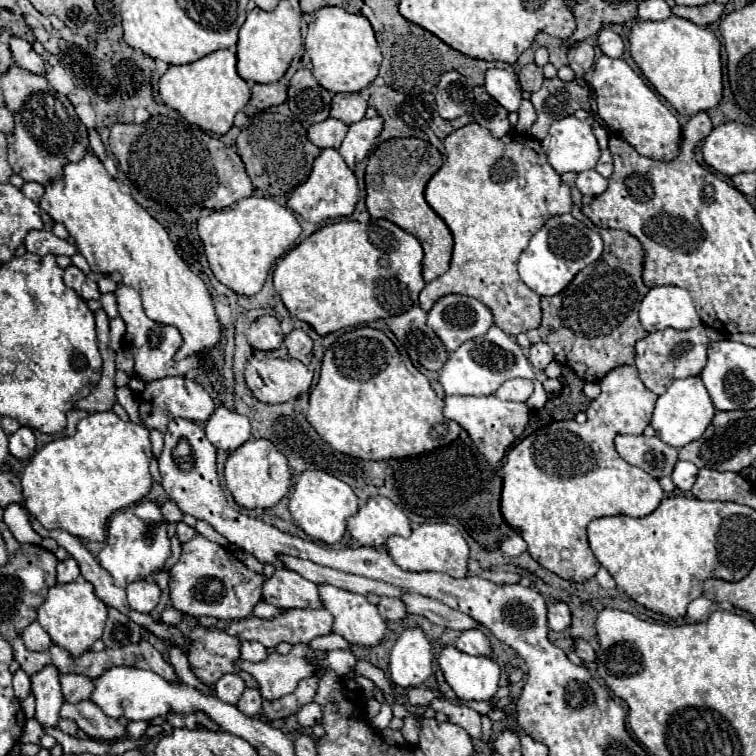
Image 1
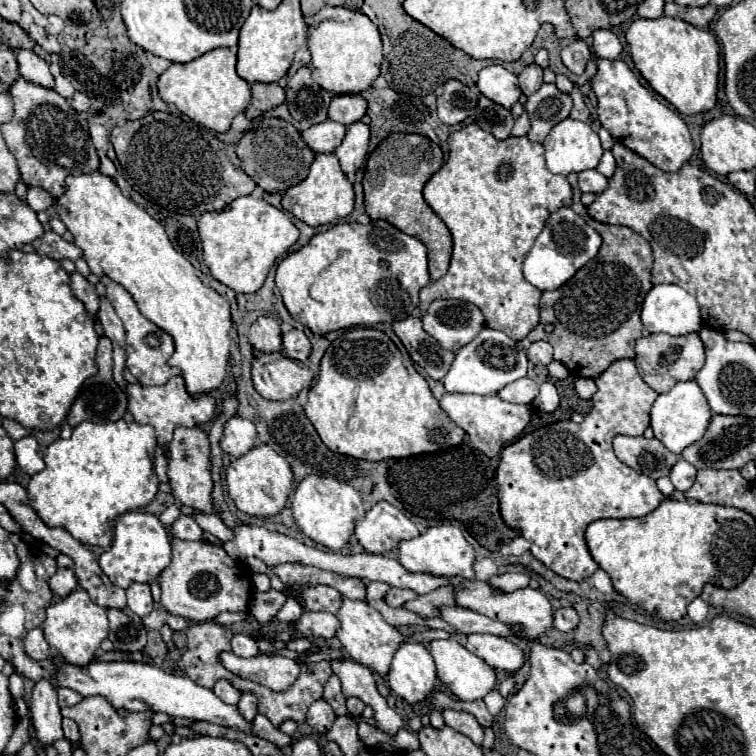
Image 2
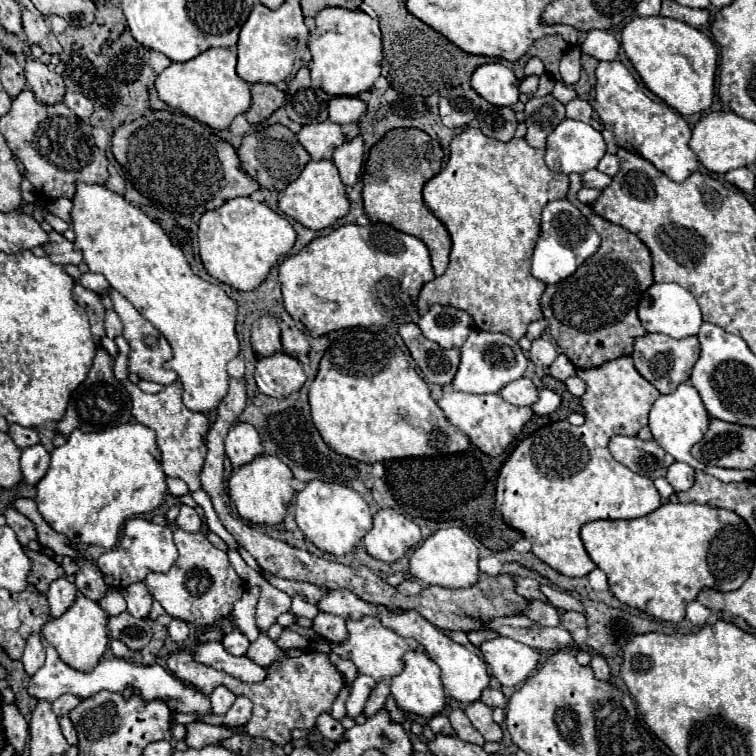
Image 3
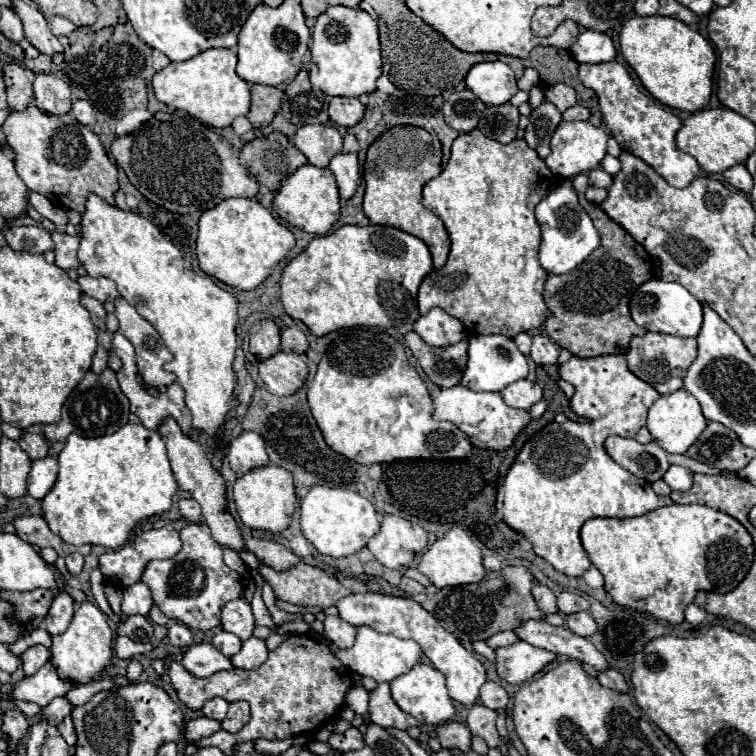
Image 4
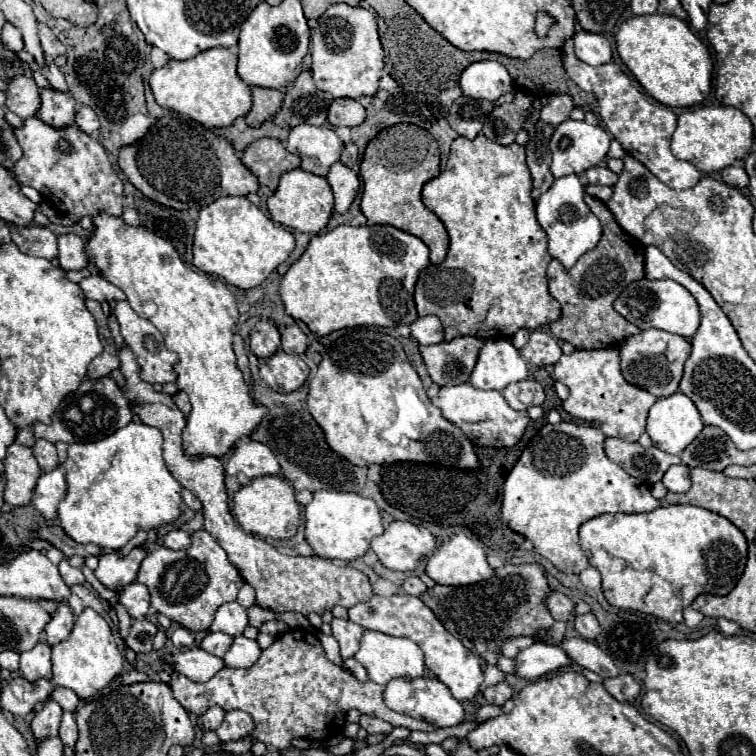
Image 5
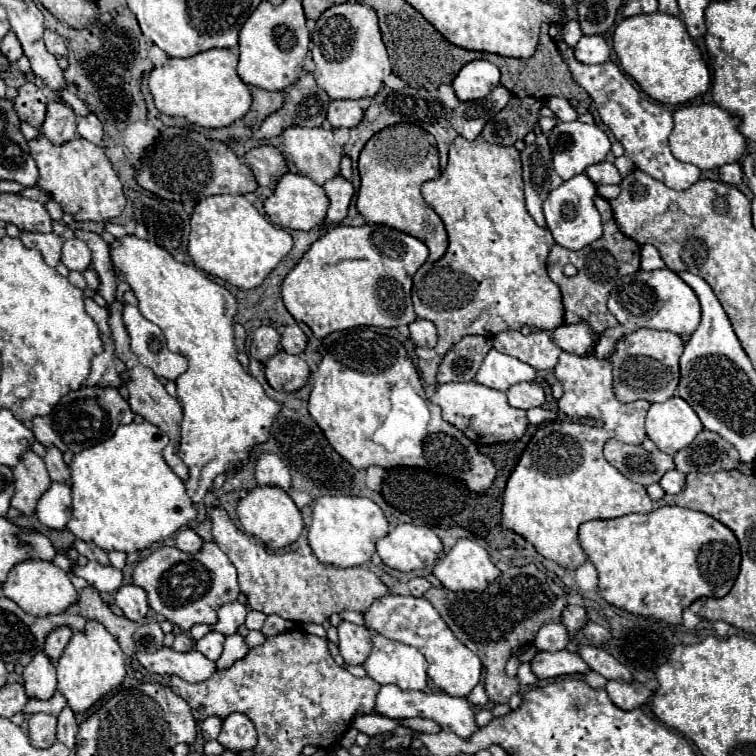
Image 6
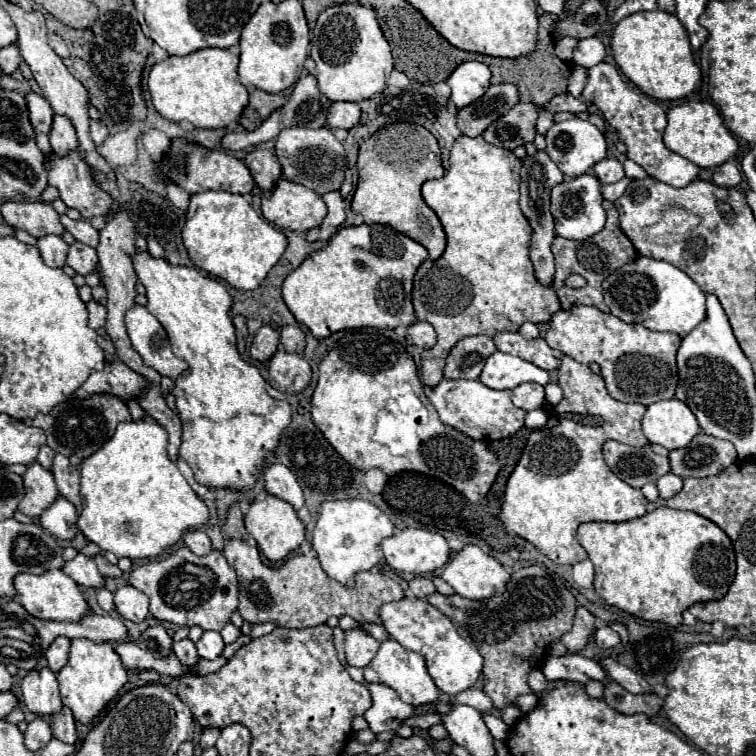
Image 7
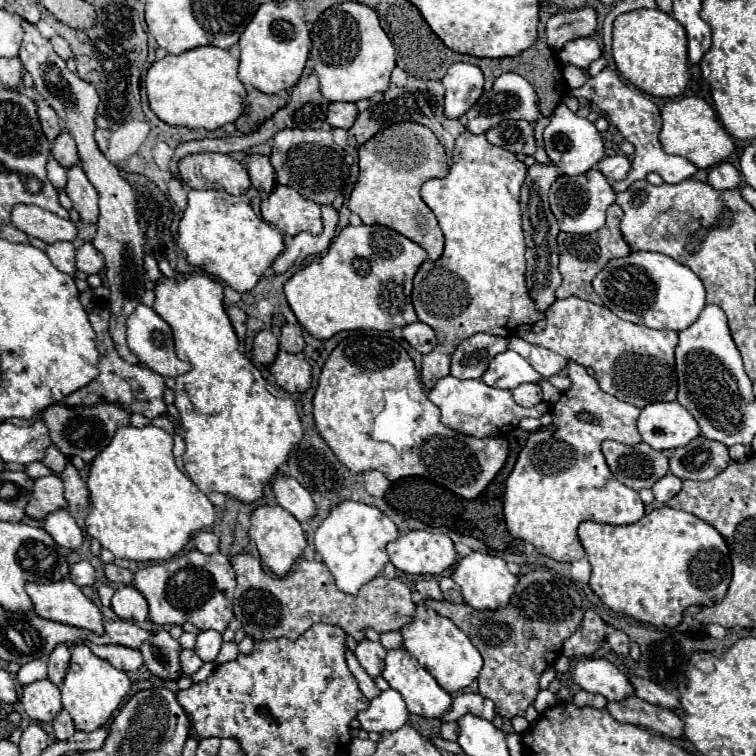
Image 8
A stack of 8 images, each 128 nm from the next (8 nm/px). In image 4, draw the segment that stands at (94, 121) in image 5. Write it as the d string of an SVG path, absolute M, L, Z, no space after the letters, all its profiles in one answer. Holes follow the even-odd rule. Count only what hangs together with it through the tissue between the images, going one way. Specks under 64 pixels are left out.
M72 100L72 112L74 112L74 116L76 116L76 120L80 122L80 124L86 124L86 126L92 126L94 124L94 108L90 106L90 102L86 102L86 100Z

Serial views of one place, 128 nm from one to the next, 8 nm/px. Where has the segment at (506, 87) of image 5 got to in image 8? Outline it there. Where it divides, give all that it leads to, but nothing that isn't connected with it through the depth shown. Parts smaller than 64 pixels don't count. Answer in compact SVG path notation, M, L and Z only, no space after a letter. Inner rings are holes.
M456 62L442 78L446 86L444 112L450 118L460 118L484 92L484 74L478 66Z

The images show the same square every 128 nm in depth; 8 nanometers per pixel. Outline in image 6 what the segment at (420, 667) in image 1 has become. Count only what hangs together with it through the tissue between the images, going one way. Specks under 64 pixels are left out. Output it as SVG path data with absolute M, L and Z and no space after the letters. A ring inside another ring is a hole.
M386 684L380 688L378 698L376 698L376 710L380 716L388 718L412 718L412 716L424 716L442 726L446 732L454 732L460 738L468 738L472 732L476 732L476 722L474 722L474 712L466 698L452 698L450 694L438 690L438 692L422 692L422 690L402 690L396 684Z

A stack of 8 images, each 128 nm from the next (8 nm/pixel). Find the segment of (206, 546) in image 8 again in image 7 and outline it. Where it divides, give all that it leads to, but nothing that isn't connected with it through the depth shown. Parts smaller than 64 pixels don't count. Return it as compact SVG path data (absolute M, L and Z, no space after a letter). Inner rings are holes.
M192 530L192 532L188 532L188 534L184 536L184 546L186 546L190 552L198 554L198 556L204 556L204 554L208 554L208 552L212 550L210 538L208 538L202 530Z

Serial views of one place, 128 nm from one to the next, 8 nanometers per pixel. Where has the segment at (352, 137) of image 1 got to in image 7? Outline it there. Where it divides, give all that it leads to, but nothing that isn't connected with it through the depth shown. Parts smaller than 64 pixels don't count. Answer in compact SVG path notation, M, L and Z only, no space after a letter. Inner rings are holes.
M332 190L332 192L328 192L328 194L324 194L322 196L324 198L324 202L326 202L326 206L328 206L328 214L326 214L326 218L322 220L322 224L320 224L320 228L316 230L308 230L306 232L306 238L310 240L310 242L314 242L314 240L330 240L332 238L332 234L344 224L344 220L346 220L346 200L342 198L342 194L338 192L338 190Z

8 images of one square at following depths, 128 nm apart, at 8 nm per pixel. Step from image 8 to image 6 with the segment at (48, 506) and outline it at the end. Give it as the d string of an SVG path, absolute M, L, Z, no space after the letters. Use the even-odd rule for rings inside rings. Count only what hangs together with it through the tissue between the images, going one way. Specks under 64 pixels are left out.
M24 452L18 464L12 468L12 474L16 490L10 504L22 514L34 514L36 498L40 498L40 494L44 494L44 490L48 488L48 482L52 482L46 472L44 460L34 452Z

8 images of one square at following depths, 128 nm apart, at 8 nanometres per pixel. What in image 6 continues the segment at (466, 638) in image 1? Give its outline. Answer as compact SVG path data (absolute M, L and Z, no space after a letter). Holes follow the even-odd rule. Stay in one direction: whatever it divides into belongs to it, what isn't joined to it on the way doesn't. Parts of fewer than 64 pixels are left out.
M558 650L558 652L538 652L534 660L530 662L532 672L546 680L546 678L556 678L564 674L586 674L588 666L586 662L568 650Z

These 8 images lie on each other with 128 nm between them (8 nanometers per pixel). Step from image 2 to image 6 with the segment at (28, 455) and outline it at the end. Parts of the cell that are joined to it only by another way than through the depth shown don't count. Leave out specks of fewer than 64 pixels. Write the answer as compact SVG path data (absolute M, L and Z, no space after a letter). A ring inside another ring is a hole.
M52 482L36 504L38 520L54 530L62 530L70 514L70 486L64 482Z

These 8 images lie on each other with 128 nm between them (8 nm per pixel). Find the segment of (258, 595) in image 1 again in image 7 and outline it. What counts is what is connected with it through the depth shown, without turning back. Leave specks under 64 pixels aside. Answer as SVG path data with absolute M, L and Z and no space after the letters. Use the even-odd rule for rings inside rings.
M178 548L164 560L152 560L134 568L128 582L150 598L154 618L176 626L200 626L220 632L238 608L236 572L220 550L212 550L208 556L196 556L188 548Z

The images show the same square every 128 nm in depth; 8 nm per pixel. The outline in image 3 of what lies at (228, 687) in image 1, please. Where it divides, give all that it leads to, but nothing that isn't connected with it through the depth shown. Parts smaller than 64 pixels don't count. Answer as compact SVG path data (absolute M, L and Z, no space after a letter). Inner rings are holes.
M218 686L218 688L210 694L210 698L212 698L212 710L214 710L214 714L218 714L218 716L226 714L226 712L230 710L230 706L234 704L234 700L236 700L236 696L234 696L226 686Z

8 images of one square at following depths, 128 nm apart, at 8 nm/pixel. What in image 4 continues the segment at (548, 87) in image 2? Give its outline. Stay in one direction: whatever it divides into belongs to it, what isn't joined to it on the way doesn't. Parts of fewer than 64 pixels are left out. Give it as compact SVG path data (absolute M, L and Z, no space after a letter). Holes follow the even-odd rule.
M544 100L538 108L532 110L528 120L530 122L526 126L524 140L540 154L540 158L546 158L550 154L550 138L556 126L562 122L562 112L552 102Z

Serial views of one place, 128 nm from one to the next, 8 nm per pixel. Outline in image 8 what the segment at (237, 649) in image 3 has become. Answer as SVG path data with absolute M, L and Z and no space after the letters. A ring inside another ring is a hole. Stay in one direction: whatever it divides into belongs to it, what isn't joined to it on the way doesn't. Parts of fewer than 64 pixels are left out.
M204 630L198 632L198 642L196 642L196 654L204 660L204 662L212 662L222 646L222 636L216 630Z

